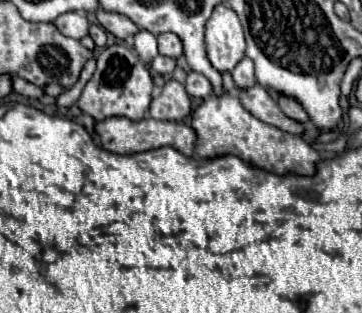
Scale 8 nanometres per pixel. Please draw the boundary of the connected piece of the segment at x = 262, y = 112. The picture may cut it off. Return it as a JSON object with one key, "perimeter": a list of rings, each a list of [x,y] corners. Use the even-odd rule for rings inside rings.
{"perimeter":[[[253,85],[253,87],[247,87],[245,91],[237,89],[237,95],[243,103],[243,107],[255,115],[257,119],[269,123],[269,125],[275,125],[279,127],[281,131],[287,131],[287,133],[293,133],[293,135],[301,135],[303,133],[303,125],[289,119],[279,107],[277,103],[269,97],[269,93],[261,87],[261,85]]]}

